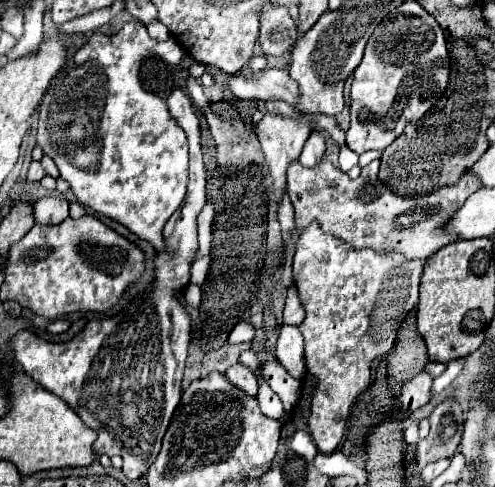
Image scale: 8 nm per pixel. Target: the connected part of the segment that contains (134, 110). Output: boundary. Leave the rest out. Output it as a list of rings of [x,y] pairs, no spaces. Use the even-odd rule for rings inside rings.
[[[128,22],[114,36],[94,34],[66,60],[50,82],[40,104],[36,142],[42,146],[44,154],[56,162],[60,176],[70,184],[80,204],[120,222],[140,240],[148,240],[160,251],[164,250],[164,222],[184,202],[188,186],[188,144],[184,132],[170,122],[166,102],[160,96],[146,92],[140,84],[140,64],[152,56],[178,65],[184,56],[184,48],[174,38],[166,42],[152,40],[142,22]]]

